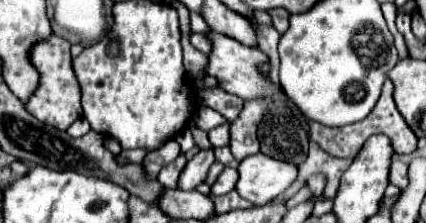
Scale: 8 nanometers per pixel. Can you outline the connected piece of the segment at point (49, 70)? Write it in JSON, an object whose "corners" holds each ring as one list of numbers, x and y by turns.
{"corners":[[50,35,42,41,38,41,30,49,30,61,40,73,38,89,30,95,30,101,24,103,26,111,34,115,38,121,44,121,50,127,66,131,78,117,82,117,80,107,80,85,76,81,76,75,72,73,72,57,70,57,70,43,58,35]]}

